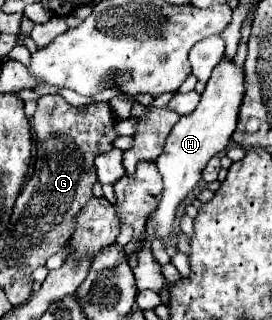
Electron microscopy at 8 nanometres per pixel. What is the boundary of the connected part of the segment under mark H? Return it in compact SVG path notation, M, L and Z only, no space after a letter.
M223 57L217 63L217 67L213 69L213 73L211 73L211 77L207 81L207 87L201 93L201 101L199 101L197 109L191 115L181 117L177 121L177 125L171 129L171 133L167 137L167 143L165 143L165 149L155 161L157 167L159 167L159 173L163 177L165 189L163 189L161 201L159 201L159 207L153 213L153 219L147 225L147 239L143 241L143 251L137 253L139 265L133 269L139 291L151 289L151 291L159 293L165 287L165 279L163 279L163 275L159 271L161 265L151 253L153 235L157 235L163 245L167 245L171 241L177 205L197 187L197 183L201 181L201 171L207 165L207 161L213 155L217 155L217 153L227 149L227 145L231 141L231 135L233 135L233 131L237 127L237 115L239 115L239 107L241 107L243 95L245 95L245 71L241 67L237 67L233 59L225 59Z

